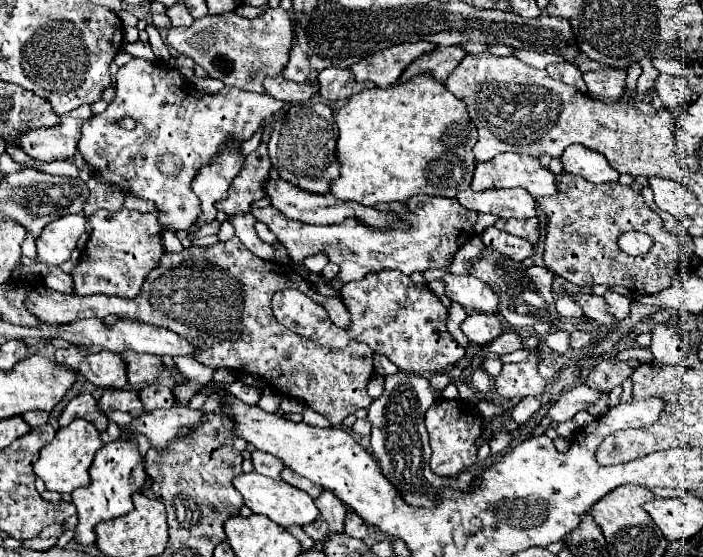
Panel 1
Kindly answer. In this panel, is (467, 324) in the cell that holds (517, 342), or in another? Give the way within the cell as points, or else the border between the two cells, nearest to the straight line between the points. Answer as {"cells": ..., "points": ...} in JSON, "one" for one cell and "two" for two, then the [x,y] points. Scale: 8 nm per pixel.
{"cells":"two","points":[[482,348],[483,346],[486,346],[487,344],[493,342],[493,340],[496,340],[506,329]]}

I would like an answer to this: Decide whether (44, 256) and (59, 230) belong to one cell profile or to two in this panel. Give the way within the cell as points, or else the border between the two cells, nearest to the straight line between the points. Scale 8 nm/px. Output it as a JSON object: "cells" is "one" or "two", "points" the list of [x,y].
{"cells":"one","points":[[53,243]]}

